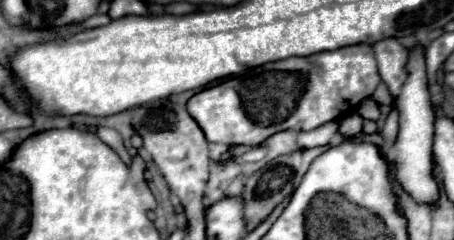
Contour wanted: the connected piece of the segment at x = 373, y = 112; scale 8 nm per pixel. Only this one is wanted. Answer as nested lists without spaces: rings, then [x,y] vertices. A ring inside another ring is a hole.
[[[366,98],[358,106],[357,111],[364,118],[372,121],[377,121],[381,115],[379,105],[377,103],[371,103],[366,111],[366,102],[375,102],[372,98]]]

